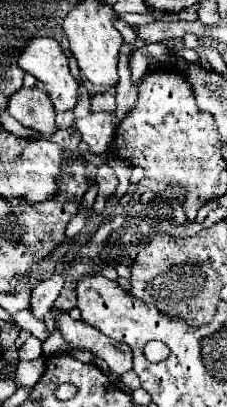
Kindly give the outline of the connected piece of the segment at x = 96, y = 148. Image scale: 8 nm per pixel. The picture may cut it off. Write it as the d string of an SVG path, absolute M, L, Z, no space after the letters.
M93 113L85 119L77 119L77 129L93 155L103 155L107 151L109 143L113 141L115 123L117 115L111 113Z

